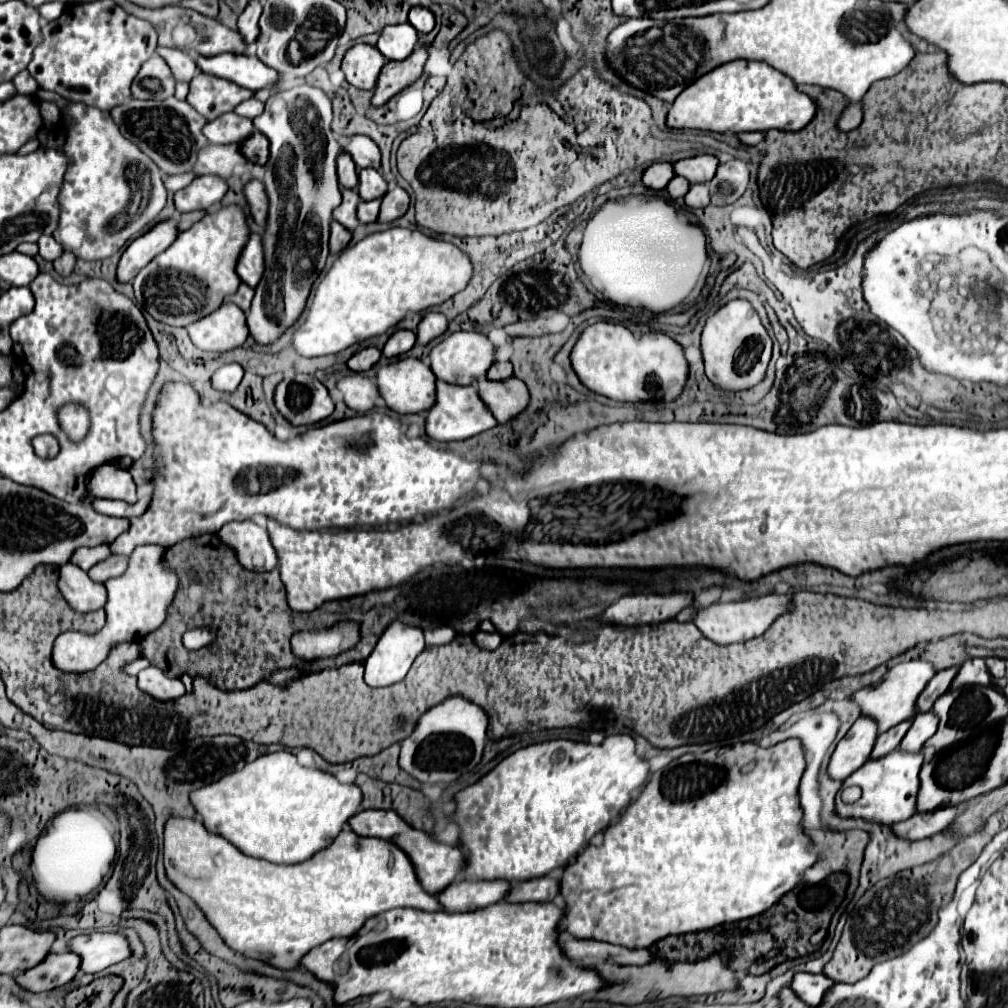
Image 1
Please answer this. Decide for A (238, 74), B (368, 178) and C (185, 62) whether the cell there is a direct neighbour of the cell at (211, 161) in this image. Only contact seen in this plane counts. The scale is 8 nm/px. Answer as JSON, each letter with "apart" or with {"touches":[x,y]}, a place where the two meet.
{"A":"apart","B":"apart","C":"apart"}

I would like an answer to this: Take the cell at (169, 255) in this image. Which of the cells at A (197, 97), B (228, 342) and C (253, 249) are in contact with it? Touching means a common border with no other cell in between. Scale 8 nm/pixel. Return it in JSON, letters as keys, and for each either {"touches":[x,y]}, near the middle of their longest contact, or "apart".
{"A":"apart","B":{"touches":[206,315]},"C":{"touches":[237,259]}}

